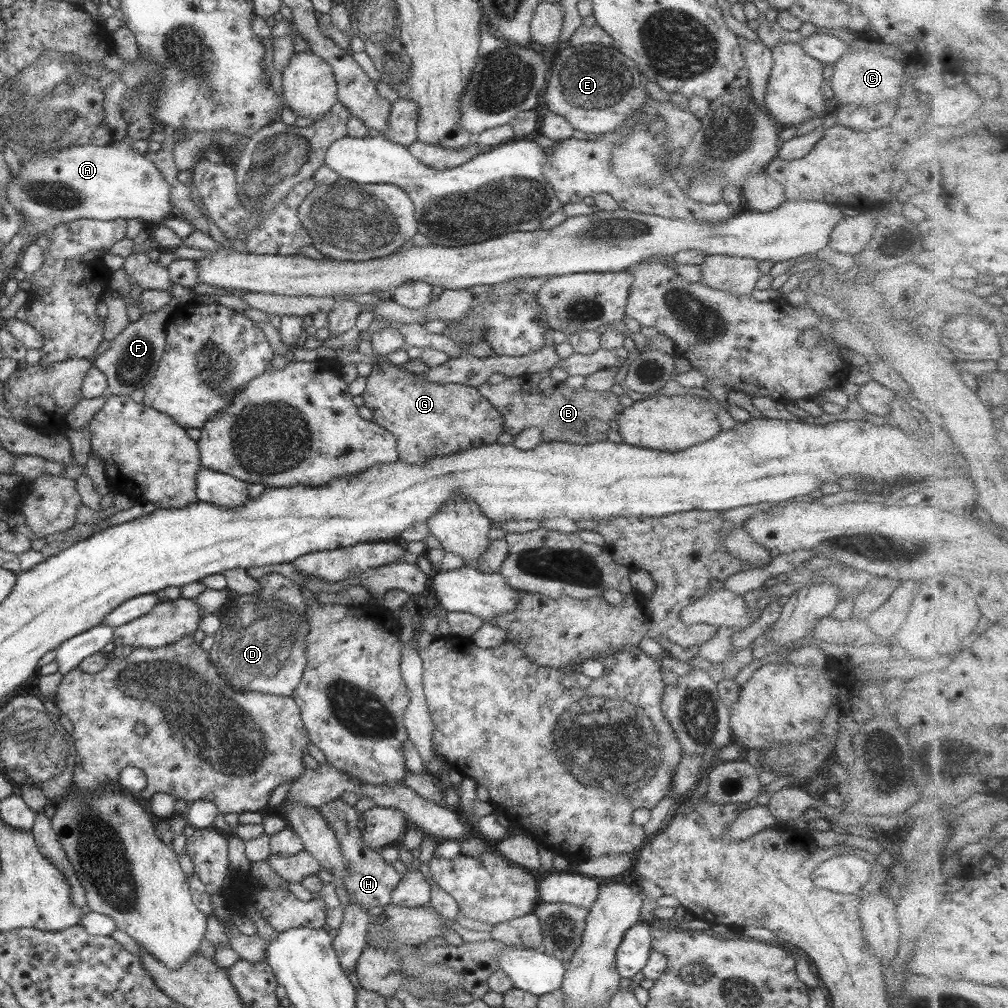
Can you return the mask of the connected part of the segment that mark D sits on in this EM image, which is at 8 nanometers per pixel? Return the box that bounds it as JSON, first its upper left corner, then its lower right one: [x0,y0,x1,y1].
[208,573,310,696]

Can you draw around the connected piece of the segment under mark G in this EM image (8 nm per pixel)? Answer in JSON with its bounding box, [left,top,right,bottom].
[361,360,504,464]

